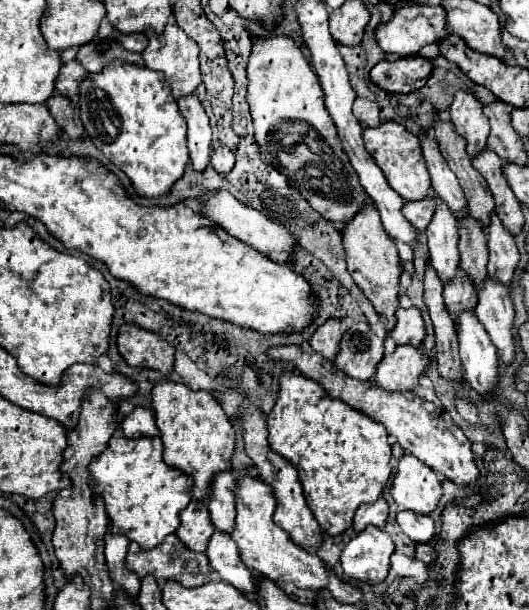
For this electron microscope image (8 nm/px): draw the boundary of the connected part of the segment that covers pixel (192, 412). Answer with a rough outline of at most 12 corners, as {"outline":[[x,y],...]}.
{"outline":[[158,381],[124,437],[164,441],[164,461],[208,497],[230,469],[234,427],[218,399]]}

